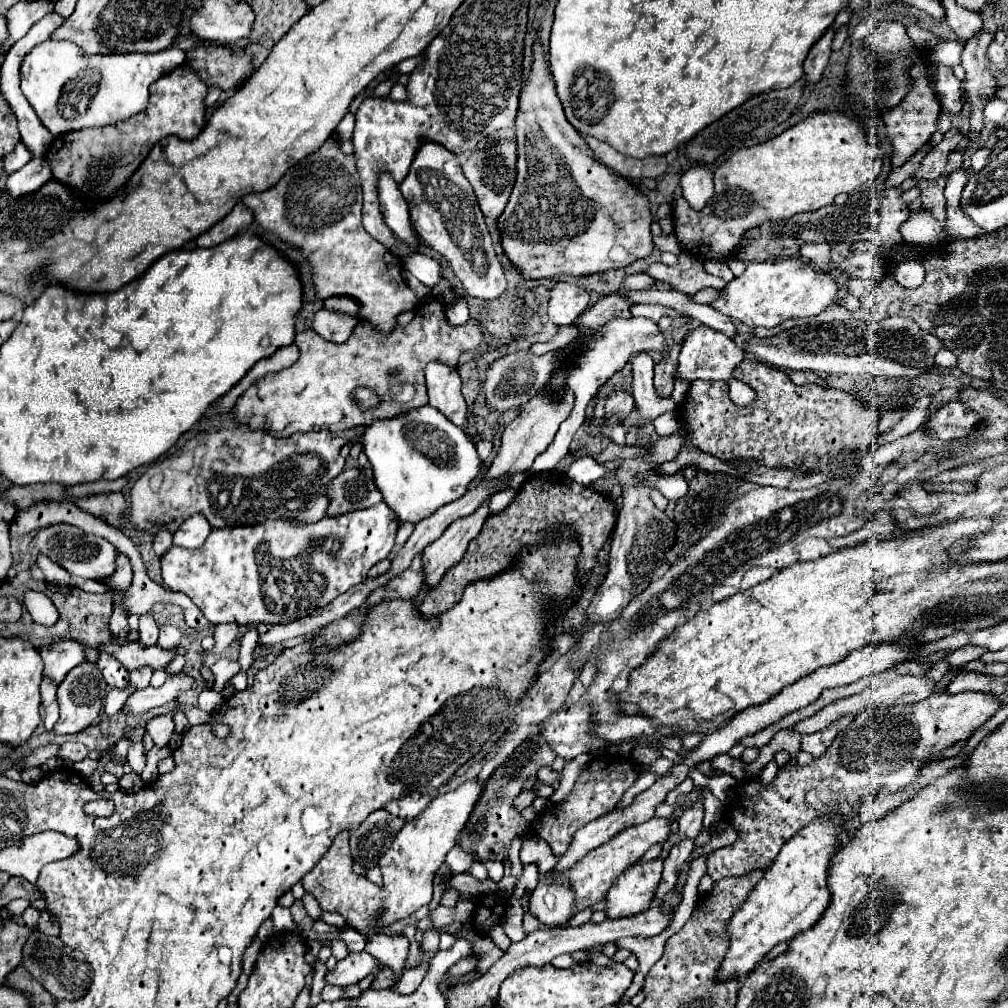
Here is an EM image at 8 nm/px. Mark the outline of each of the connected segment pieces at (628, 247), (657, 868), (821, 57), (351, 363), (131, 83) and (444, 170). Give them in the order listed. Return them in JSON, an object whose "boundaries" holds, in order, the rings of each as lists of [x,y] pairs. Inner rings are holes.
{"boundaries":[[[[534,48],[534,64],[530,80],[520,94],[514,132],[518,142],[518,178],[504,212],[496,222],[504,254],[522,274],[522,278],[542,280],[556,276],[590,276],[624,268],[650,254],[654,242],[650,232],[652,214],[648,198],[626,178],[598,162],[594,152],[586,146],[584,138],[566,120],[554,88],[554,80],[544,60],[544,52],[540,52],[540,48]]],[[[662,858],[649,862],[637,862],[630,866],[622,876],[618,876],[606,894],[606,918],[628,918],[650,908],[656,896],[656,888],[662,880]]],[[[828,30],[816,44],[814,48],[810,50],[806,62],[804,62],[804,74],[806,74],[806,84],[814,84],[820,80],[826,64],[828,64],[828,58],[830,58],[830,44],[834,40],[834,34],[832,30]]],[[[426,300],[416,308],[416,318],[406,326],[396,326],[388,336],[382,336],[376,332],[368,322],[358,322],[352,336],[344,344],[334,344],[318,336],[314,330],[298,332],[296,342],[300,348],[300,358],[290,368],[284,368],[280,372],[266,374],[264,378],[258,378],[250,390],[246,390],[238,400],[234,408],[234,418],[240,424],[246,424],[252,430],[264,430],[276,438],[288,438],[294,432],[310,432],[310,430],[330,430],[330,432],[342,432],[356,426],[368,426],[374,420],[386,420],[392,416],[398,416],[402,412],[408,412],[412,408],[428,404],[426,394],[426,382],[424,382],[424,368],[428,362],[442,362],[448,366],[456,366],[458,358],[466,350],[476,350],[482,344],[482,332],[476,326],[476,320],[466,322],[464,326],[452,328],[446,322],[444,306],[438,300]],[[356,386],[368,386],[382,398],[380,408],[372,412],[362,412],[356,408],[352,400],[352,392]]],[[[46,40],[36,44],[20,64],[20,88],[30,106],[34,108],[40,122],[54,134],[66,134],[72,130],[82,130],[86,126],[108,126],[112,122],[130,118],[142,112],[148,104],[148,86],[160,76],[172,72],[176,66],[184,64],[184,50],[178,46],[166,48],[154,54],[108,54],[108,56],[88,56],[74,42]]],[[[422,144],[400,190],[410,208],[410,220],[416,234],[440,256],[448,260],[464,290],[472,298],[494,300],[506,290],[504,270],[496,258],[490,232],[478,208],[476,194],[464,178],[460,160],[438,144]]]]}

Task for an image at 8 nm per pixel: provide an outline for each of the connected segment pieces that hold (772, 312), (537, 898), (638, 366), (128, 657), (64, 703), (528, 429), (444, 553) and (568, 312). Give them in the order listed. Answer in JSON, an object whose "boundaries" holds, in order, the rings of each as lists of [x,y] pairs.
{"boundaries":[[[[786,258],[782,262],[752,262],[746,266],[742,276],[724,286],[720,296],[714,298],[710,306],[750,328],[774,328],[790,318],[820,314],[824,308],[834,304],[838,290],[840,288],[832,274],[812,268],[802,258]]],[[[538,882],[538,888],[532,894],[530,912],[540,920],[544,926],[564,926],[574,914],[574,894],[568,886],[554,886]]],[[[636,354],[632,358],[634,380],[632,380],[632,396],[638,408],[638,418],[634,422],[636,428],[644,428],[654,422],[660,414],[672,412],[676,408],[672,398],[660,398],[654,390],[654,360],[650,354]]],[[[128,642],[124,646],[108,644],[108,648],[104,650],[112,652],[128,672],[142,666],[150,666],[152,670],[166,668],[178,656],[176,650],[164,650],[160,646],[144,646],[140,642]]],[[[80,664],[80,668],[74,668],[68,672],[68,676],[58,686],[58,704],[60,704],[60,720],[54,726],[54,734],[76,734],[80,730],[86,730],[98,716],[102,708],[102,694],[106,696],[108,690],[102,688],[102,674],[96,664]]],[[[572,390],[556,396],[556,400],[548,400],[548,396],[534,396],[524,408],[522,412],[514,418],[514,422],[510,422],[502,434],[502,446],[500,446],[500,452],[496,454],[492,466],[486,470],[486,474],[482,476],[482,480],[488,480],[488,478],[504,478],[506,474],[514,474],[514,472],[520,472],[520,470],[528,470],[534,462],[534,458],[538,454],[542,454],[554,440],[556,432],[558,432],[558,426],[560,422],[564,422],[572,410],[572,402],[574,402],[574,396],[572,396]]],[[[486,502],[474,514],[452,522],[438,540],[434,540],[432,544],[428,544],[428,548],[424,548],[422,574],[424,574],[426,588],[434,588],[436,584],[440,584],[440,580],[446,576],[446,572],[462,560],[470,540],[480,534],[482,524],[486,522],[488,514],[490,514],[490,510],[488,510],[488,502]]],[[[558,282],[550,292],[548,316],[558,326],[574,324],[576,318],[588,308],[588,302],[590,296],[584,288],[568,282]]]]}

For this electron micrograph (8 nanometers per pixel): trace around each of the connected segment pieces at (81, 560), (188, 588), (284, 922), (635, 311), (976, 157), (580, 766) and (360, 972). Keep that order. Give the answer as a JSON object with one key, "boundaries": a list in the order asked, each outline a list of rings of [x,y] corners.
{"boundaries":[[[[56,524],[42,528],[30,546],[32,554],[46,554],[52,562],[60,564],[64,570],[68,570],[72,576],[82,576],[90,580],[100,580],[100,578],[110,578],[116,570],[116,556],[120,550],[110,544],[108,540],[94,536],[94,534],[84,534],[80,528],[70,526],[70,524]]],[[[380,502],[360,512],[348,512],[338,518],[322,518],[316,524],[294,526],[290,520],[270,520],[258,526],[230,526],[212,530],[198,550],[170,548],[162,556],[162,578],[174,592],[184,592],[200,612],[212,622],[238,622],[240,626],[266,622],[286,624],[312,614],[330,604],[338,594],[366,580],[368,570],[388,558],[398,532],[396,514]]],[[[276,906],[274,912],[272,912],[272,922],[274,922],[274,930],[276,930],[276,932],[294,930],[294,920],[292,920],[292,914],[290,914],[288,908]]],[[[660,304],[633,305],[632,308],[630,308],[630,312],[632,312],[632,316],[647,317],[654,320],[654,322],[658,322],[658,320],[664,318],[664,316],[668,316],[668,318],[672,318],[672,320],[684,316],[684,314],[680,314],[680,312],[670,312],[670,308],[664,308],[664,306],[660,306]]],[[[980,148],[980,150],[976,150],[976,152],[972,154],[972,164],[970,164],[970,166],[972,166],[972,170],[974,170],[974,172],[976,172],[976,170],[980,170],[980,168],[988,162],[990,152],[992,152],[990,148]]],[[[580,754],[565,764],[559,786],[550,797],[550,801],[554,805],[559,805],[566,800],[578,776],[590,761],[591,758],[588,754]]],[[[358,952],[358,954],[348,954],[344,960],[336,962],[334,970],[326,974],[326,984],[332,986],[350,986],[350,984],[358,984],[362,978],[366,978],[374,968],[378,966],[376,958],[366,954],[366,952]]]]}

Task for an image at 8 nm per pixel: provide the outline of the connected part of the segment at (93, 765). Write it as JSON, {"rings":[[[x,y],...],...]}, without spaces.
{"rings":[[[87,757],[84,760],[78,762],[78,764],[74,764],[74,772],[76,772],[76,774],[82,778],[88,778],[97,769],[97,766],[98,760]]]}

